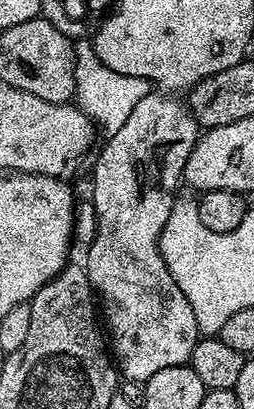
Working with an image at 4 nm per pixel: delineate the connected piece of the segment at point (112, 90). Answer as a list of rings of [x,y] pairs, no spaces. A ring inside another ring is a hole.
[[[74,42],[75,46],[75,96],[80,111],[88,117],[104,134],[121,131],[121,123],[133,115],[133,107],[149,92],[149,82],[143,77],[134,77],[113,71],[97,59],[92,42]]]

